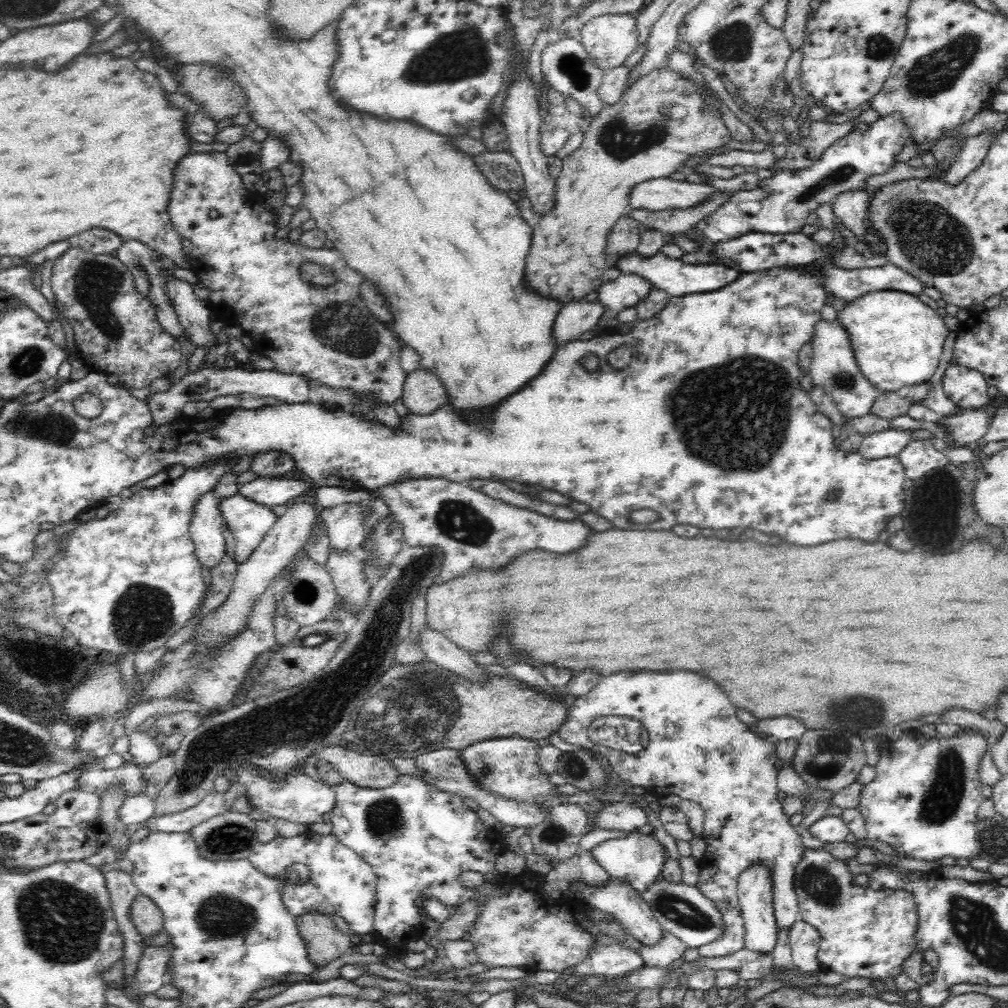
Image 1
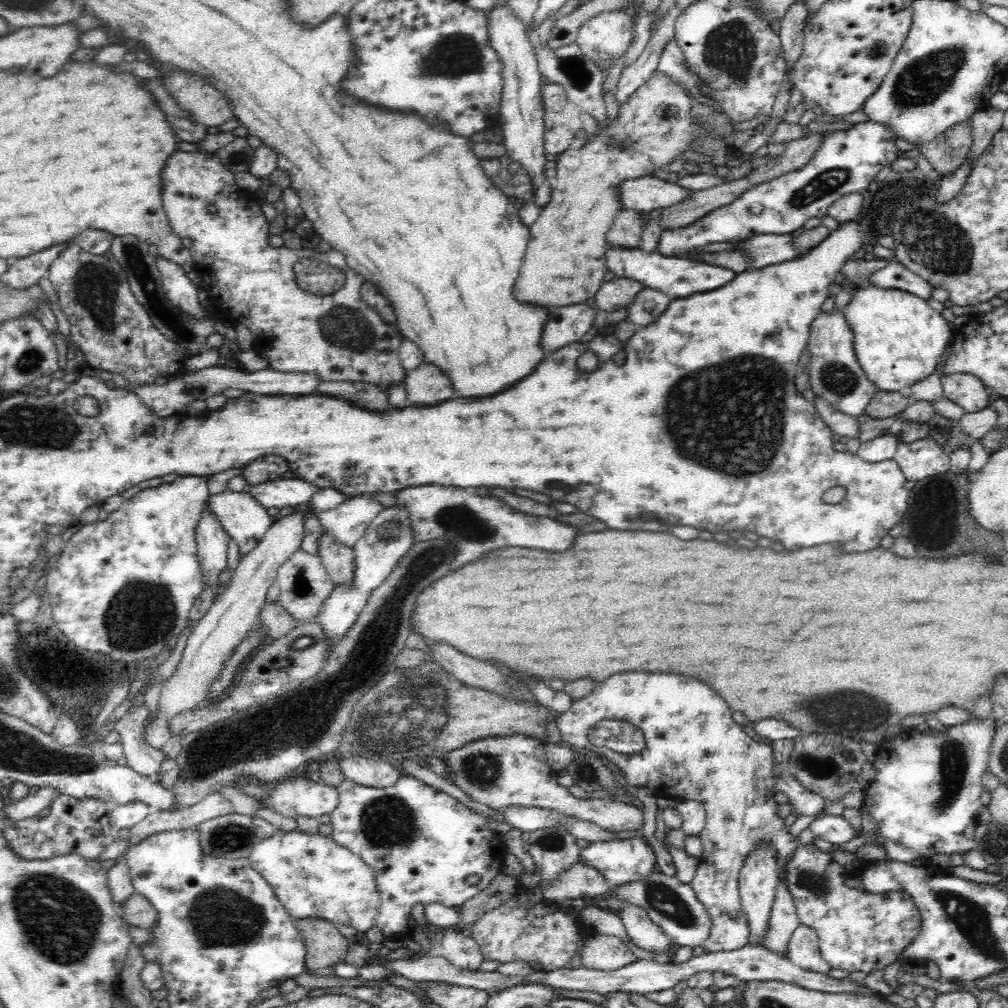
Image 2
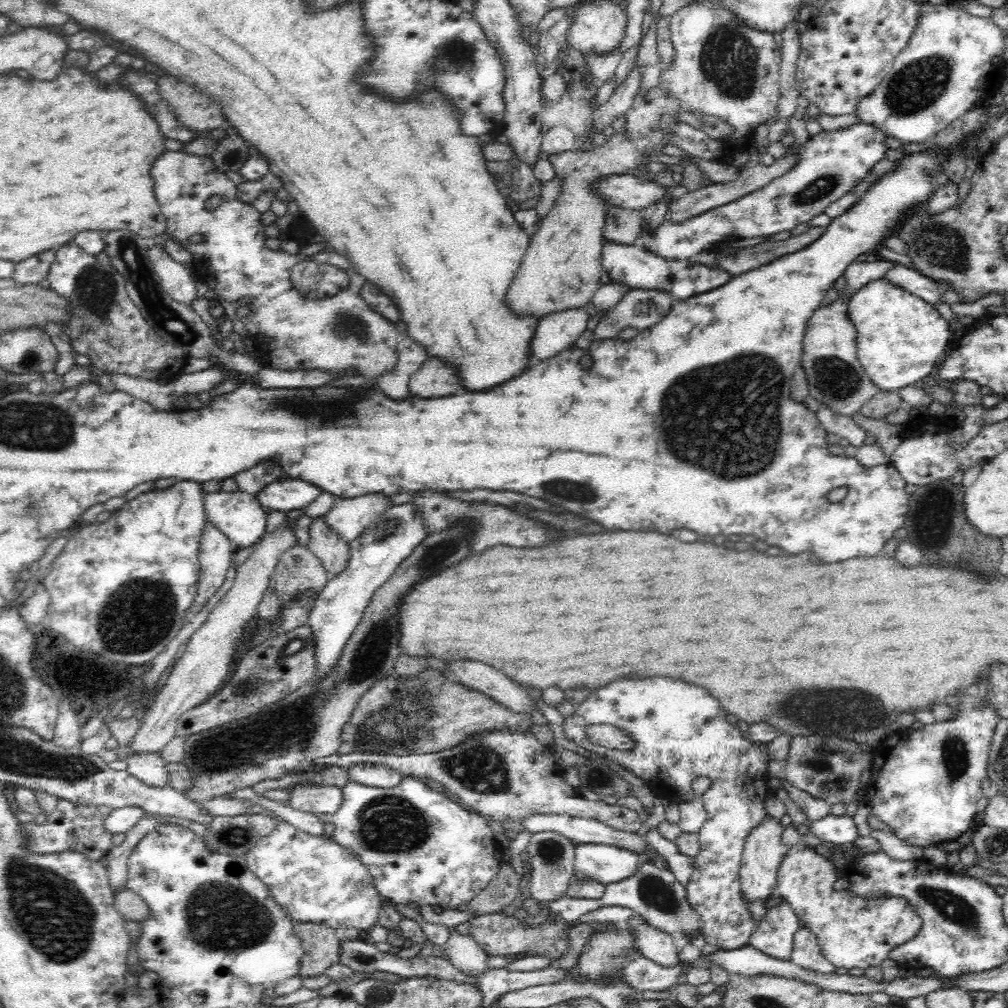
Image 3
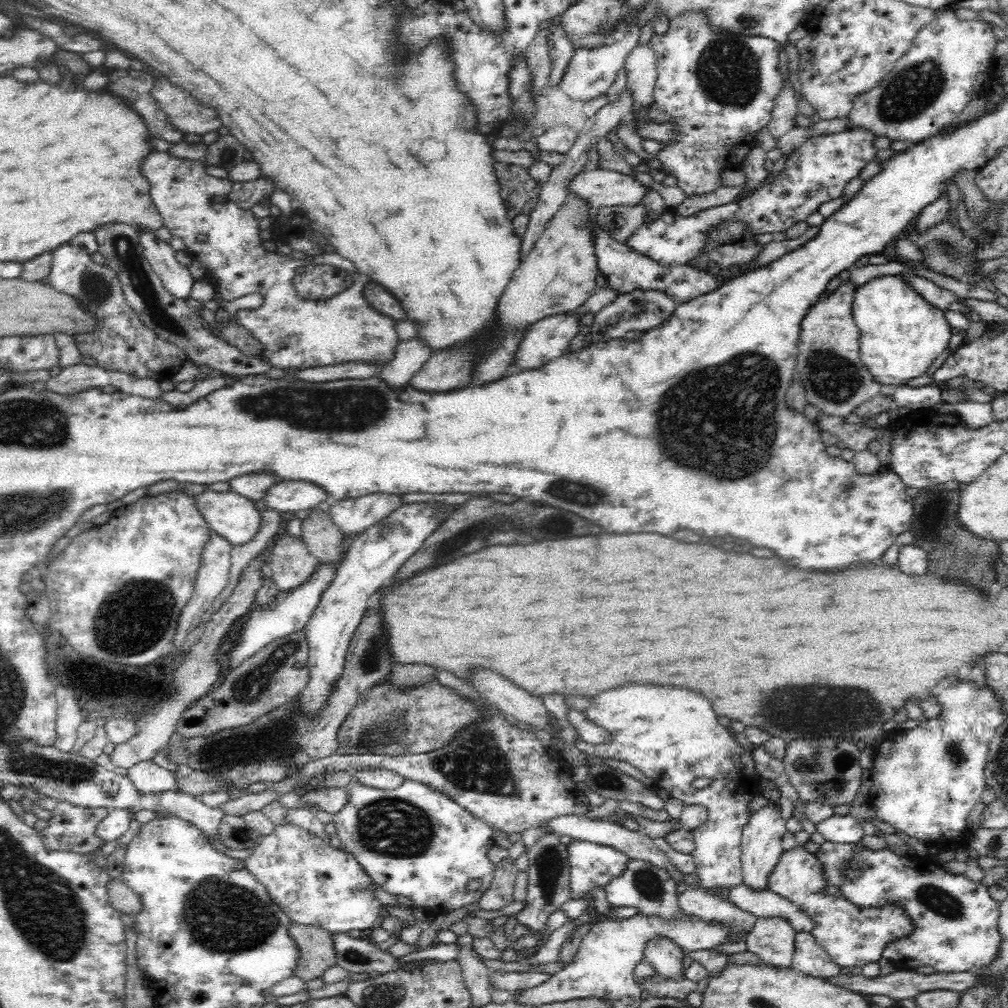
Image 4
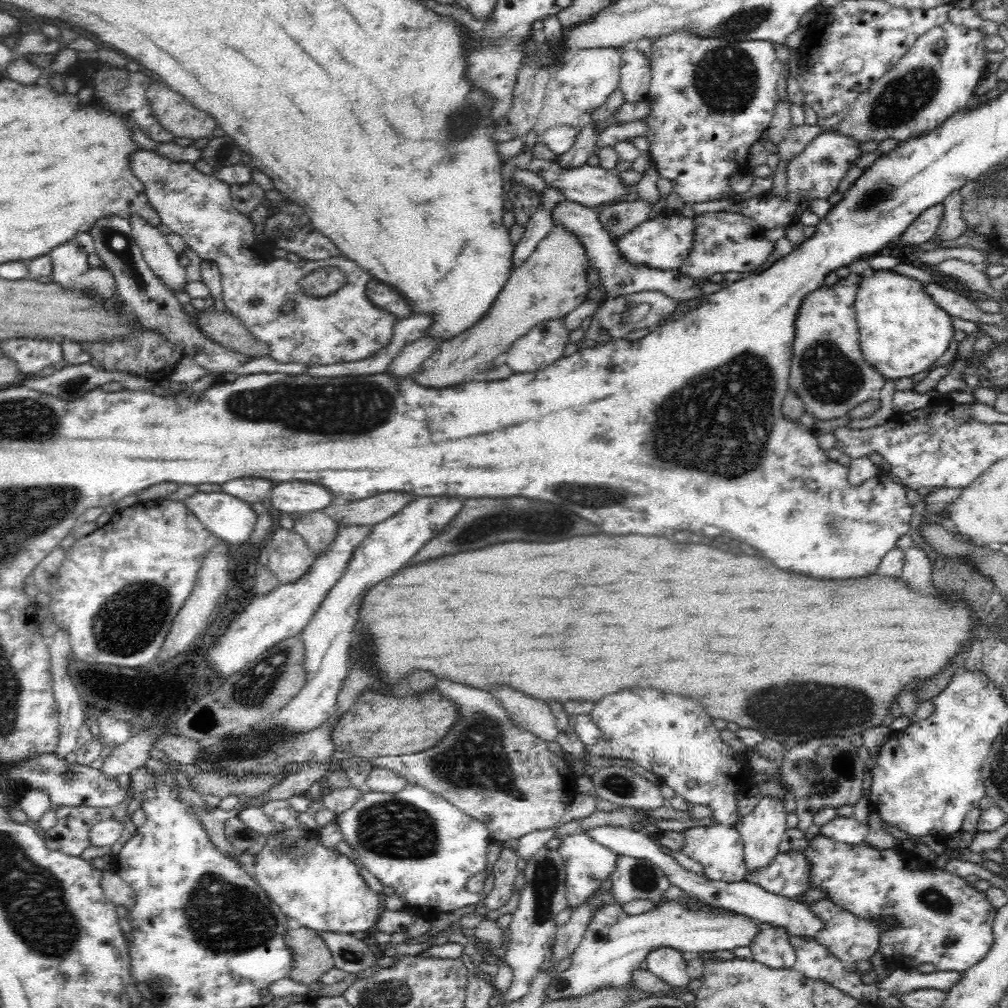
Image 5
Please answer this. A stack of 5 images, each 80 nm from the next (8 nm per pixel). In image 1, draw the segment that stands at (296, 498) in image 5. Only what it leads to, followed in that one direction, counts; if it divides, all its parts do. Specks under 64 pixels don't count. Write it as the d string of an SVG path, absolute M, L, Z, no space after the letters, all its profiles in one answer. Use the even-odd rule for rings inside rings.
M283 476L276 478L257 478L244 484L239 493L264 505L265 507L286 505L292 499L304 498L311 484L304 480L288 480Z

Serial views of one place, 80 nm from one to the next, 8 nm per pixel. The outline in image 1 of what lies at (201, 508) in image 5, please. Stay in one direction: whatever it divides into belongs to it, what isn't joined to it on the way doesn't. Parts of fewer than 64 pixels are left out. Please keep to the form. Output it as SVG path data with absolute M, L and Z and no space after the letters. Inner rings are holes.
M239 492L218 498L222 520L226 522L236 544L235 561L244 562L256 548L277 517L264 505L258 504Z

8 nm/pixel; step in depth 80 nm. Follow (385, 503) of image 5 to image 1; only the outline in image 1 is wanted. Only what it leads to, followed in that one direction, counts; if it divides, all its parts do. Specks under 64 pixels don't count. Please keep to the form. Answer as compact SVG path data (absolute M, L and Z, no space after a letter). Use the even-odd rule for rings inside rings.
M364 503L340 504L322 509L317 515L329 534L329 548L354 552L367 535L365 519L372 510Z

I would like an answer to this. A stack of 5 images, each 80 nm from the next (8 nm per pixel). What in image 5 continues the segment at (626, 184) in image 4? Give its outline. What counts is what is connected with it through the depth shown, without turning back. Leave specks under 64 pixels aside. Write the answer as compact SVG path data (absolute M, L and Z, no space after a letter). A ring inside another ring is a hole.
M531 151L520 152L519 155L515 156L514 160L522 169L530 170L530 172L538 175L544 181L545 188L557 189L564 199L580 204L583 207L599 207L618 200L623 194L636 190L636 186L624 187L615 171L603 169L600 166L588 165L588 163L568 168L561 165L559 157L555 157L553 160L541 160L536 158Z

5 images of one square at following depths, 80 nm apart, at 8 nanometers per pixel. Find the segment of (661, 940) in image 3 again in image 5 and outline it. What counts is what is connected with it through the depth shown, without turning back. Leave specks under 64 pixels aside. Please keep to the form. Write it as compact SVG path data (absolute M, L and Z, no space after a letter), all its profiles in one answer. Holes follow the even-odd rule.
M662 947L653 951L650 951L647 954L647 970L650 971L652 974L656 975L658 979L664 981L664 983L670 985L672 990L675 993L688 993L689 984L691 978L687 971L686 961L684 960L684 956L679 950L674 950L673 948Z

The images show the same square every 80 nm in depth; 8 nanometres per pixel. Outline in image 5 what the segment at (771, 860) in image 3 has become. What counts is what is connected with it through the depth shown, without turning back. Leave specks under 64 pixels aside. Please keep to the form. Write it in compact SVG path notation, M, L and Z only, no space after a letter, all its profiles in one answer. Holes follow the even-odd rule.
M758 795L758 802L754 810L747 816L740 818L735 826L739 833L743 846L746 868L750 872L768 866L770 860L778 854L778 844L783 840L785 835L787 821L787 812L784 808L784 800L774 797L772 795Z

